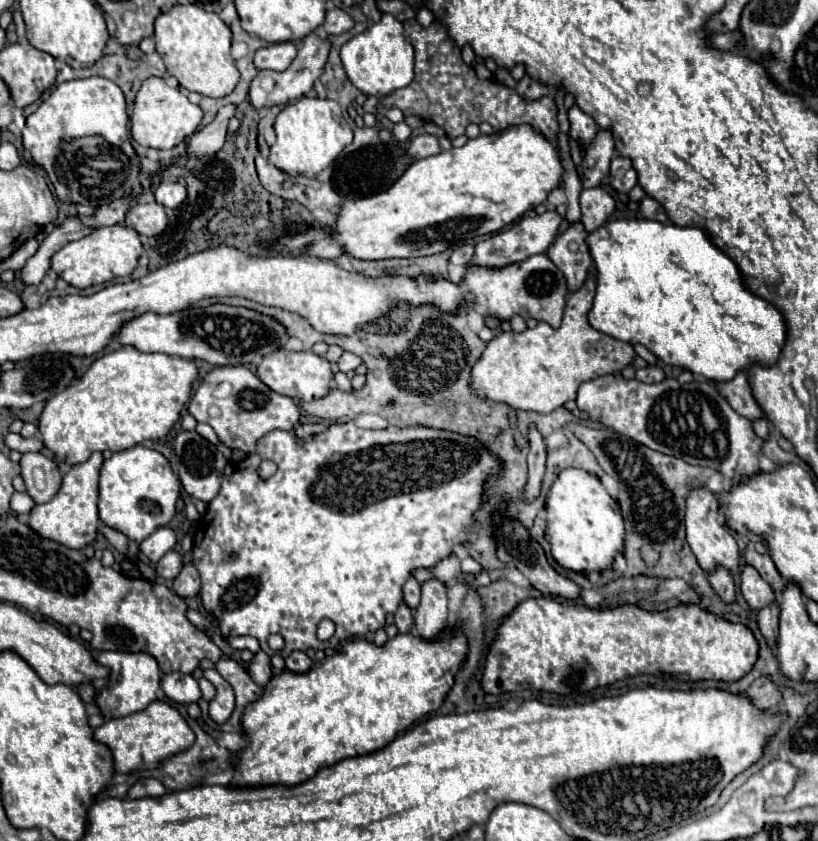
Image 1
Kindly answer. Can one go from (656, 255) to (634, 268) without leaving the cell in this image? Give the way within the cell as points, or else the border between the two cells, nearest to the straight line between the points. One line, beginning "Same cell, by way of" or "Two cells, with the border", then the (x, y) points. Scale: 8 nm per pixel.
Same cell, by way of (644, 261)

